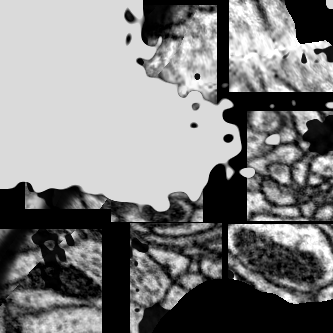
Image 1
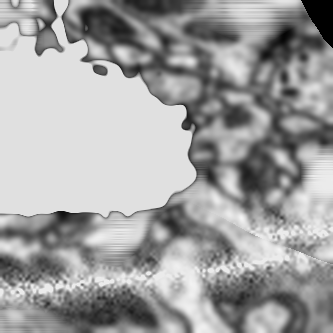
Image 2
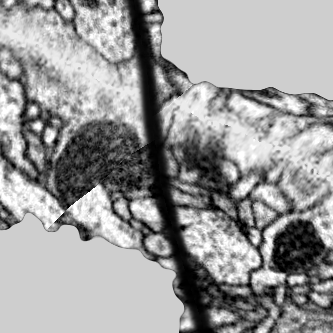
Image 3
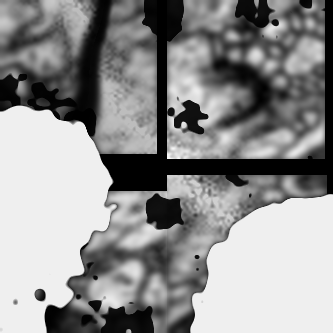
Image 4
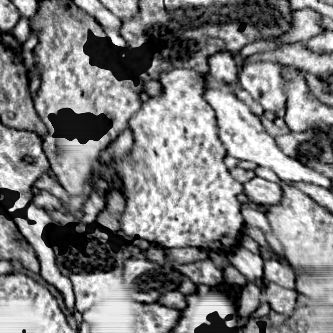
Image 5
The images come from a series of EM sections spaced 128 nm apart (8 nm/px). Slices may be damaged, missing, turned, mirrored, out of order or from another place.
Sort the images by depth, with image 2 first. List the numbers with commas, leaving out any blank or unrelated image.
2, 3, 5, 4, 1

